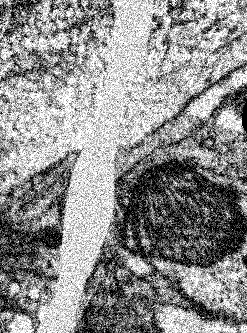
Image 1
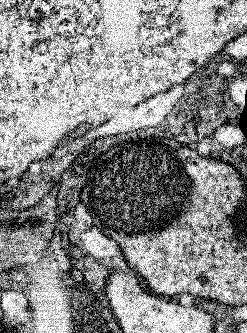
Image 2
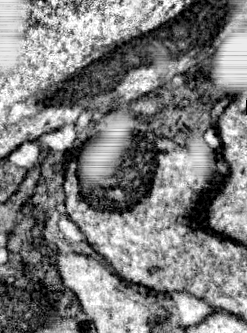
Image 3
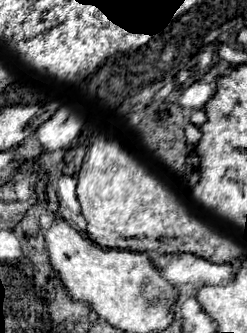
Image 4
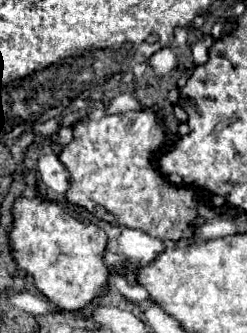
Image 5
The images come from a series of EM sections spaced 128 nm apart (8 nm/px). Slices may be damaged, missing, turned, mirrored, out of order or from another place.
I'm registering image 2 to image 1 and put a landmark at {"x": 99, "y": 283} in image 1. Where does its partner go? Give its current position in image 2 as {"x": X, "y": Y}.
{"x": 80, "y": 263}

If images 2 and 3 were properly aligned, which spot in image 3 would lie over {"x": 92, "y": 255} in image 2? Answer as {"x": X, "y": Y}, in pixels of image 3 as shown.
{"x": 77, "y": 249}

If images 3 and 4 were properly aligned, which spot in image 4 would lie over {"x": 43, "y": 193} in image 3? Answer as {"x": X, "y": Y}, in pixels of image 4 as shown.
{"x": 66, "y": 182}

